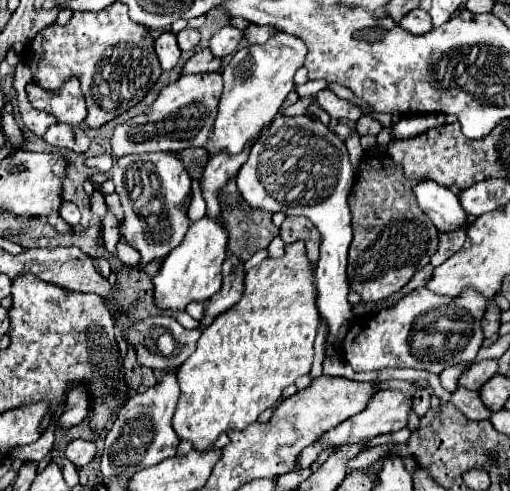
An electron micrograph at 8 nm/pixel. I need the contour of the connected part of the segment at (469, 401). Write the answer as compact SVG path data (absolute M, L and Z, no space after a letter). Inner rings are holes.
M456 389L452 393L450 403L456 409L460 409L468 419L490 419L490 415L492 415L480 401L480 395L470 389Z

